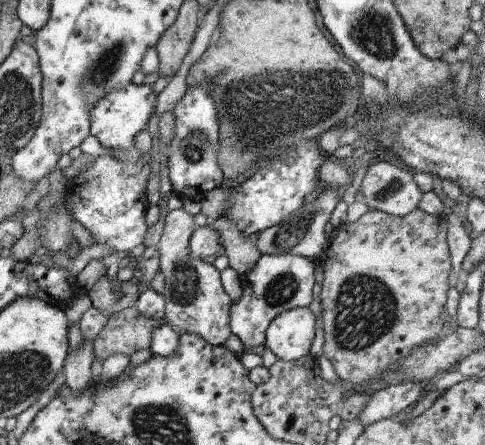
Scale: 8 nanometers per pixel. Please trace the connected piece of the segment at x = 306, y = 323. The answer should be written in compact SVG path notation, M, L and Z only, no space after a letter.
M307 307L293 308L280 313L265 332L265 343L281 361L295 361L305 357L315 336L315 322Z

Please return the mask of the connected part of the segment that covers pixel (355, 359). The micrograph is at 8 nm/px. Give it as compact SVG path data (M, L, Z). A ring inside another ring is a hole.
M418 209L402 218L368 210L355 223L342 224L334 229L333 242L323 250L324 272L319 306L325 341L320 348L349 391L383 388L381 376L384 373L397 370L402 359L407 359L444 330L441 314L447 299L447 278L451 269L446 224L442 215L434 217ZM429 252L431 256L437 256L437 262L441 258L441 266L427 262Z

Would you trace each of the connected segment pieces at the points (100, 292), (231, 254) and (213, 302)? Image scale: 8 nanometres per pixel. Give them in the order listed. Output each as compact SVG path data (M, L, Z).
M106 273L103 275L88 292L91 307L97 308L100 312L120 312L126 307L134 306L134 301L138 298L139 284L134 284L130 280L123 280L122 290L115 293L111 288L106 278Z
M223 216L216 220L208 220L210 229L218 232L219 243L222 246L221 252L228 261L228 268L234 269L238 277L243 281L248 273L254 270L259 253L255 249L253 237L243 237Z
M191 259L177 272L171 280L165 280L162 296L164 305L164 322L175 333L196 335L208 346L222 346L229 336L229 298L223 291L220 272L210 264L210 260Z

